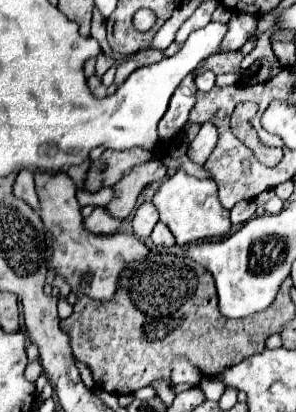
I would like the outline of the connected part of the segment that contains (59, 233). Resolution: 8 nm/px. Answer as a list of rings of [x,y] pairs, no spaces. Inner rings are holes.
[[[35,172],[35,186],[39,196],[39,214],[47,228],[47,232],[53,236],[53,260],[51,266],[57,274],[65,276],[73,288],[75,294],[87,294],[95,300],[109,300],[115,294],[115,286],[119,280],[119,274],[123,272],[123,266],[127,262],[133,262],[135,258],[141,258],[149,252],[149,248],[135,236],[127,234],[113,234],[113,236],[97,236],[89,232],[83,226],[81,206],[75,198],[77,186],[67,176],[67,172],[59,174],[43,174]],[[85,272],[93,274],[93,280],[89,286],[81,284],[81,276]]]

